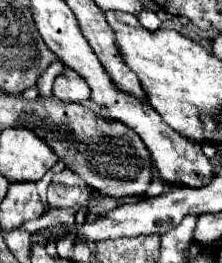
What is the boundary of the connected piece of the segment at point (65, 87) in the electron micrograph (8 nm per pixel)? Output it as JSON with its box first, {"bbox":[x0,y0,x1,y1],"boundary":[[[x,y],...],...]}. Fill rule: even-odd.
{"bbox":[54,69,90,103],"boundary":[[[64,69],[56,81],[54,81],[54,97],[60,101],[72,101],[72,103],[88,103],[90,101],[90,87],[84,81],[84,77],[80,77],[78,73],[74,73],[74,69]]]}

